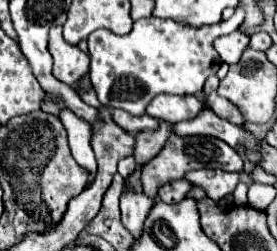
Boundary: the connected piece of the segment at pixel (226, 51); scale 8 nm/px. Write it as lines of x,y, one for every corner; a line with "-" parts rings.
233,31
233,33
229,33
225,37
219,37
215,41
217,53
229,65
233,65
233,63
239,61
239,57
247,49
247,45
249,45
249,37
245,33
241,33
241,31

